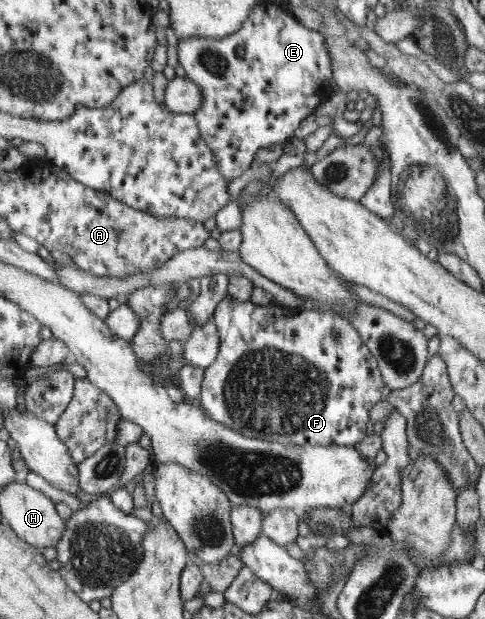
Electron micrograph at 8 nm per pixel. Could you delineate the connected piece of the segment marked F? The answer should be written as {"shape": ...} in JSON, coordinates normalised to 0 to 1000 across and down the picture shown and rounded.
{"shape":[[[466,478],[452,488],[439,514],[454,546],[454,564],[439,588],[421,596],[416,633],[408,653],[419,658],[431,674],[470,687],[472,691],[487,693],[489,698],[503,700],[505,704],[571,712],[579,717],[662,719],[666,722],[691,717],[724,724],[753,708],[765,659],[796,646],[806,632],[790,616],[777,582],[769,578],[769,572],[720,519],[654,499],[584,498],[569,488],[553,494],[526,494],[518,485],[493,488]]]}

